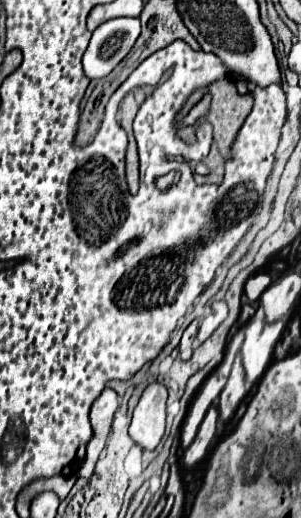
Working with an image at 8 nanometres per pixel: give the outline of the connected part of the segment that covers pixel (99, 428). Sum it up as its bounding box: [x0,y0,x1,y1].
[79,388,119,478]

